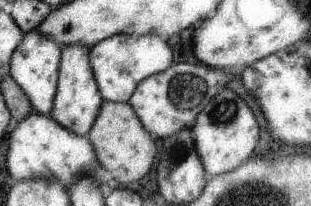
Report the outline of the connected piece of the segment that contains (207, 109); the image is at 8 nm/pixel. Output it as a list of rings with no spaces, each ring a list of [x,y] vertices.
[[[228,88],[219,90],[197,114],[193,127],[195,152],[203,164],[207,177],[238,168],[255,153],[259,128],[253,113],[235,92]]]

